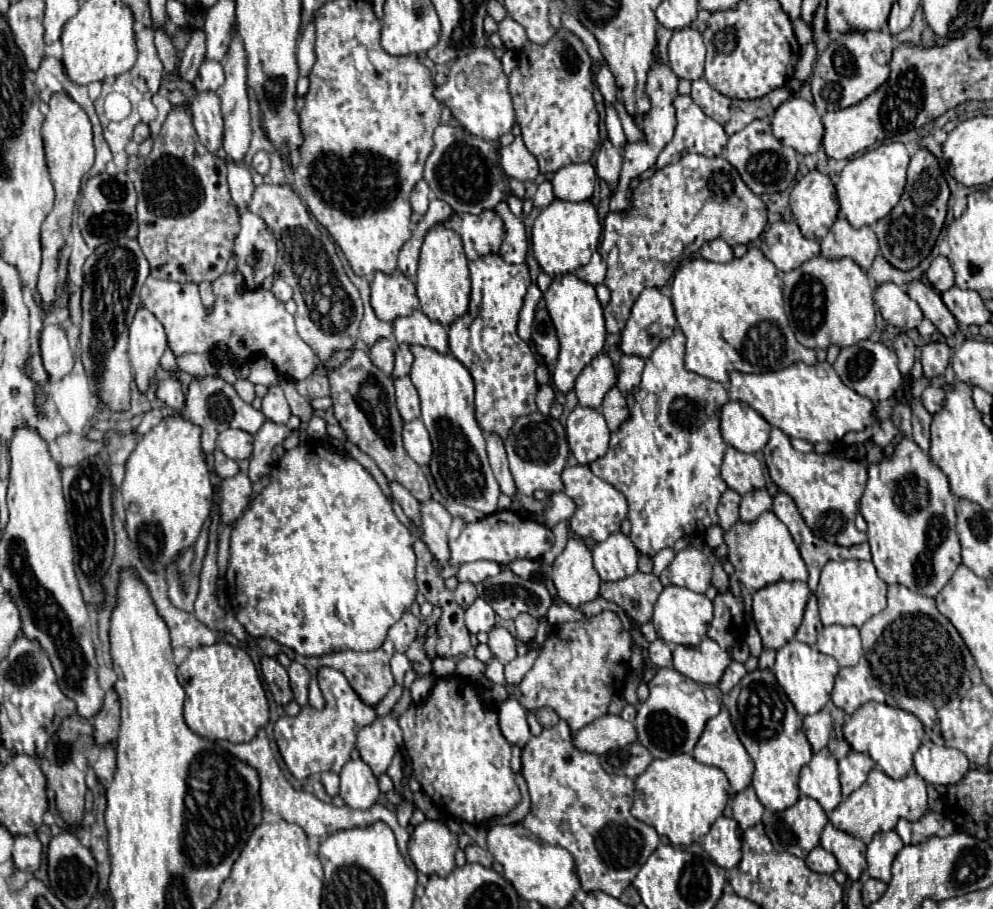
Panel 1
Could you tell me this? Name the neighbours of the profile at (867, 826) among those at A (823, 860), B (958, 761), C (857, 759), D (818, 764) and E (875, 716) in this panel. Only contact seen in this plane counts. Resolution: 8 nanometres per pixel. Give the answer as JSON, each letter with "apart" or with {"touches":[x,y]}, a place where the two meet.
{"A":"apart","B":{"touches":[920,776]},"C":{"touches":[860,786]},"D":{"touches":[836,806]},"E":{"touches":[890,776]}}

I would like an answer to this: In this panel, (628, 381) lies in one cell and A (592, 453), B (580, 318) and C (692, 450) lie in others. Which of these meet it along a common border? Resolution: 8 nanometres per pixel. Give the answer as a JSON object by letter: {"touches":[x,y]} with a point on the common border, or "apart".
{"A":"apart","B":"apart","C":{"touches":[641,378]}}

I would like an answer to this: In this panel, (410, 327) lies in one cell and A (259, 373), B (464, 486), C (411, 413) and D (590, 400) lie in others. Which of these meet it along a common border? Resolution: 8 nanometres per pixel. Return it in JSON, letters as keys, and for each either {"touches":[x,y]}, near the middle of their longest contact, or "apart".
{"A":"apart","B":{"touches":[429,347]},"C":"apart","D":"apart"}

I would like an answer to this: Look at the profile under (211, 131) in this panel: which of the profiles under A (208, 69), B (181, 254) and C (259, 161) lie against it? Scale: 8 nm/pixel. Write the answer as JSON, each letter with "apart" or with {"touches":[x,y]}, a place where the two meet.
{"A":{"touches":[206,91]},"B":{"touches":[195,131]},"C":"apart"}

